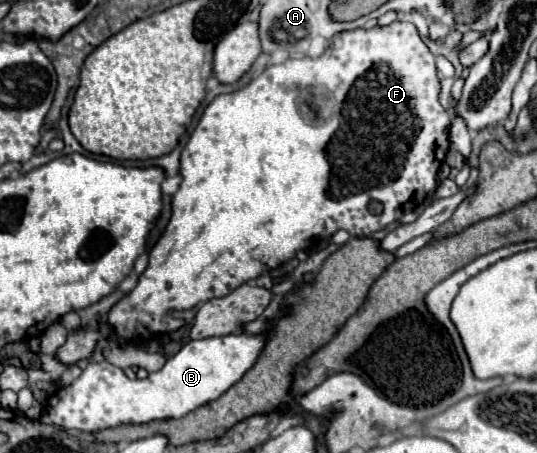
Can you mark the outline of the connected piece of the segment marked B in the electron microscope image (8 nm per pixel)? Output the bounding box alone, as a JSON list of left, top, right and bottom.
[46,319,276,431]

